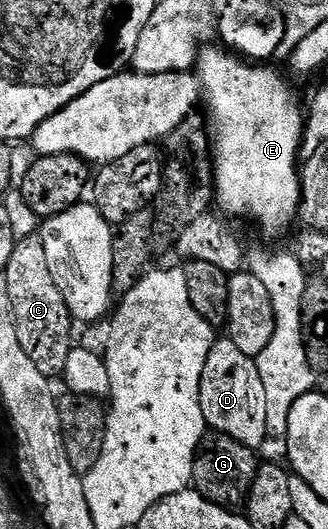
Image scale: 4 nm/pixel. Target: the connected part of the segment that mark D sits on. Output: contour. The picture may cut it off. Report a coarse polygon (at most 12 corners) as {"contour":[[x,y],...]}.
{"contour":[[215,338],[200,377],[211,432],[258,449],[268,393],[255,356]]}

